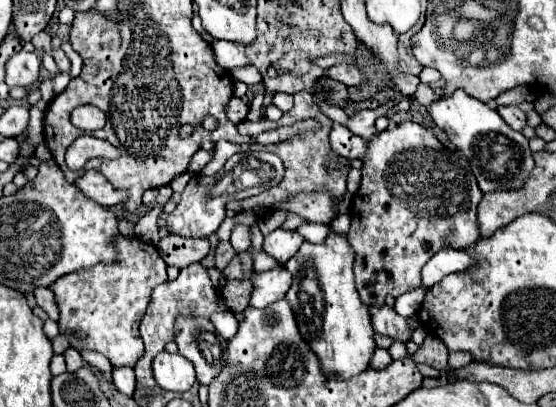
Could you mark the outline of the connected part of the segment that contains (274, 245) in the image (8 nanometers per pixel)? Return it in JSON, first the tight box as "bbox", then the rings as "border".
{"bbox":[263,228,303,264],"border":[[[277,228],[275,232],[271,232],[271,234],[265,236],[263,250],[267,254],[271,254],[275,260],[279,260],[281,264],[285,264],[299,250],[301,244],[303,244],[303,238],[297,232],[279,230]]]}

